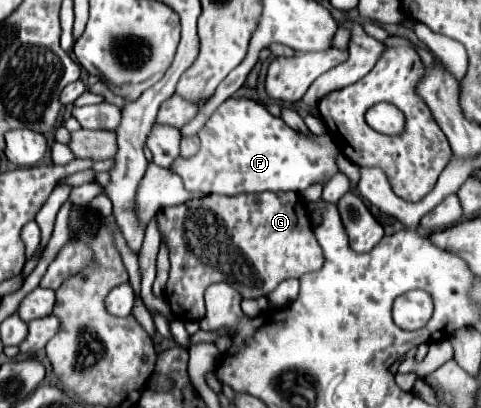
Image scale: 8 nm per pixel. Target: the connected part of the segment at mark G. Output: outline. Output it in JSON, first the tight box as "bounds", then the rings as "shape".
{"bounds":[159,192,325,322],"shape":[[[261,192],[261,194],[237,194],[237,196],[221,196],[209,194],[199,200],[189,200],[185,204],[173,208],[161,208],[159,214],[159,230],[165,236],[171,260],[169,282],[165,290],[165,298],[173,310],[173,316],[183,322],[199,322],[205,314],[203,294],[207,286],[215,282],[227,282],[243,298],[263,298],[271,290],[275,290],[283,280],[299,278],[301,274],[315,272],[323,266],[325,258],[321,246],[315,240],[311,226],[311,212],[307,202],[297,192]]]}

